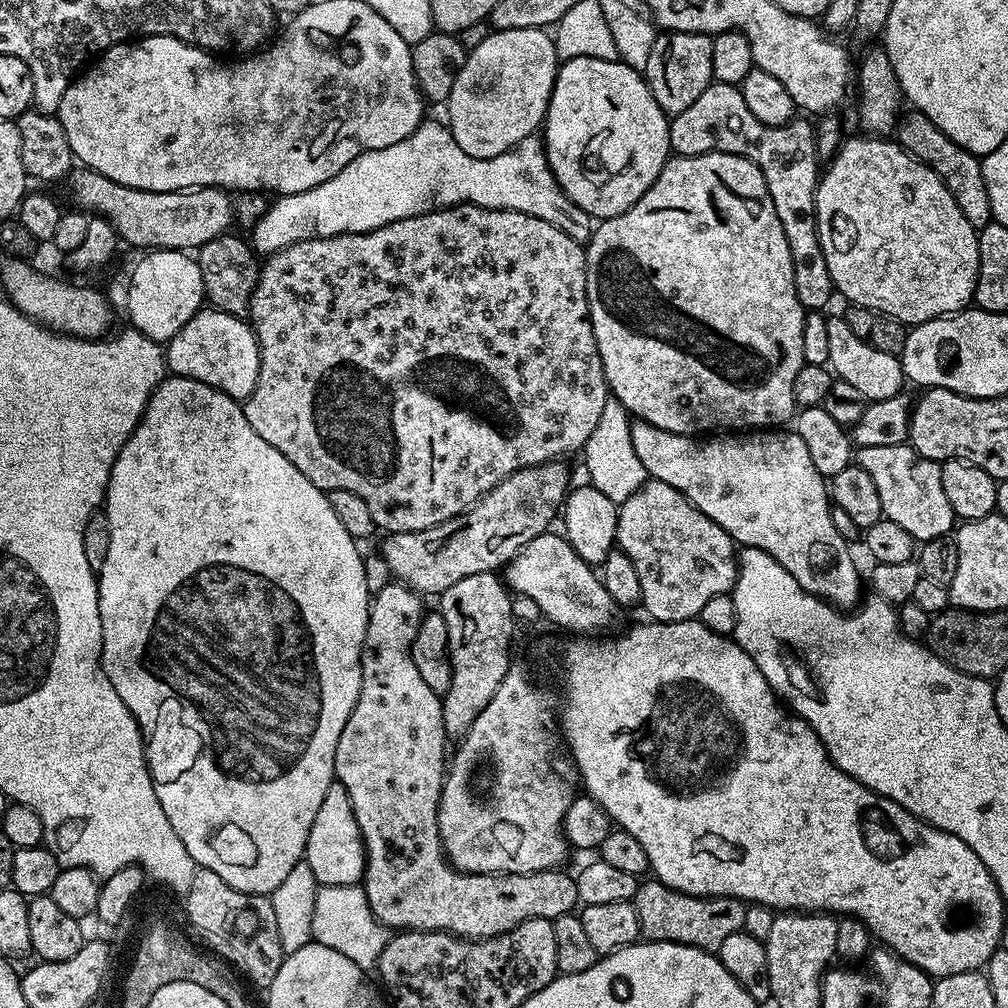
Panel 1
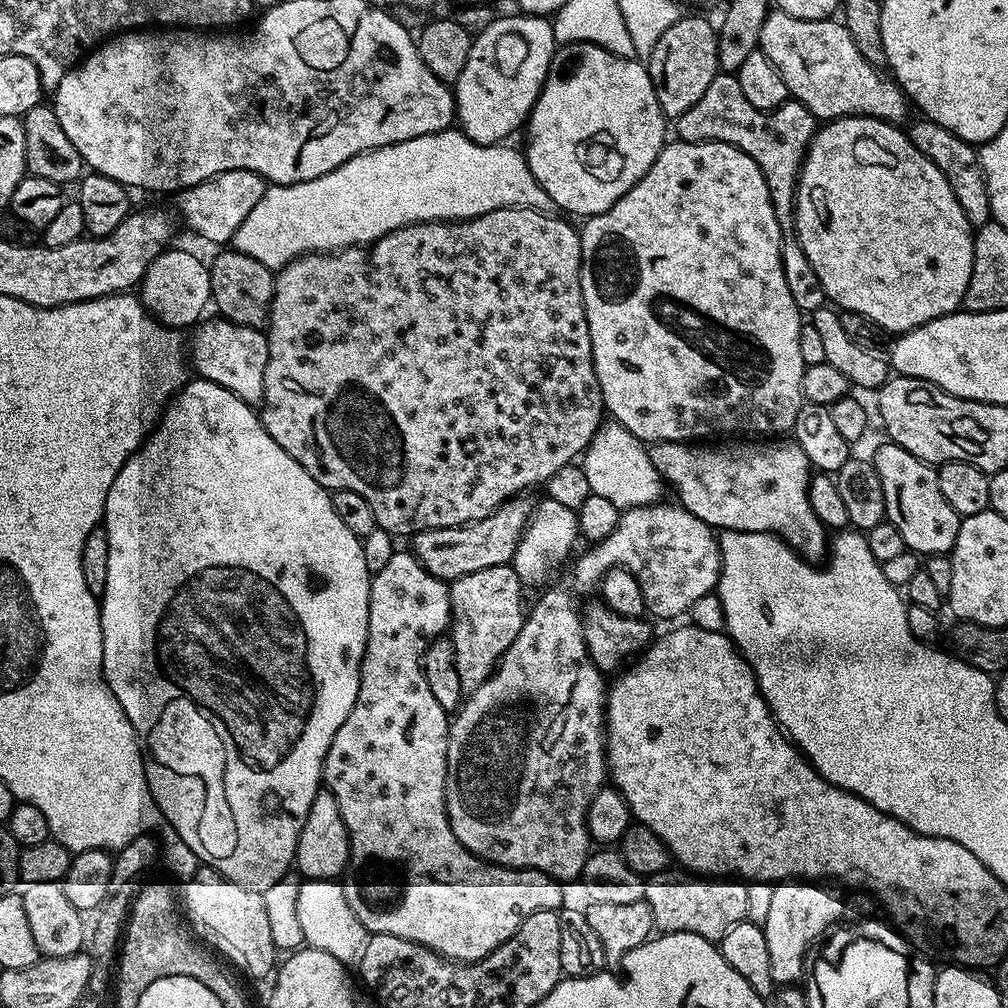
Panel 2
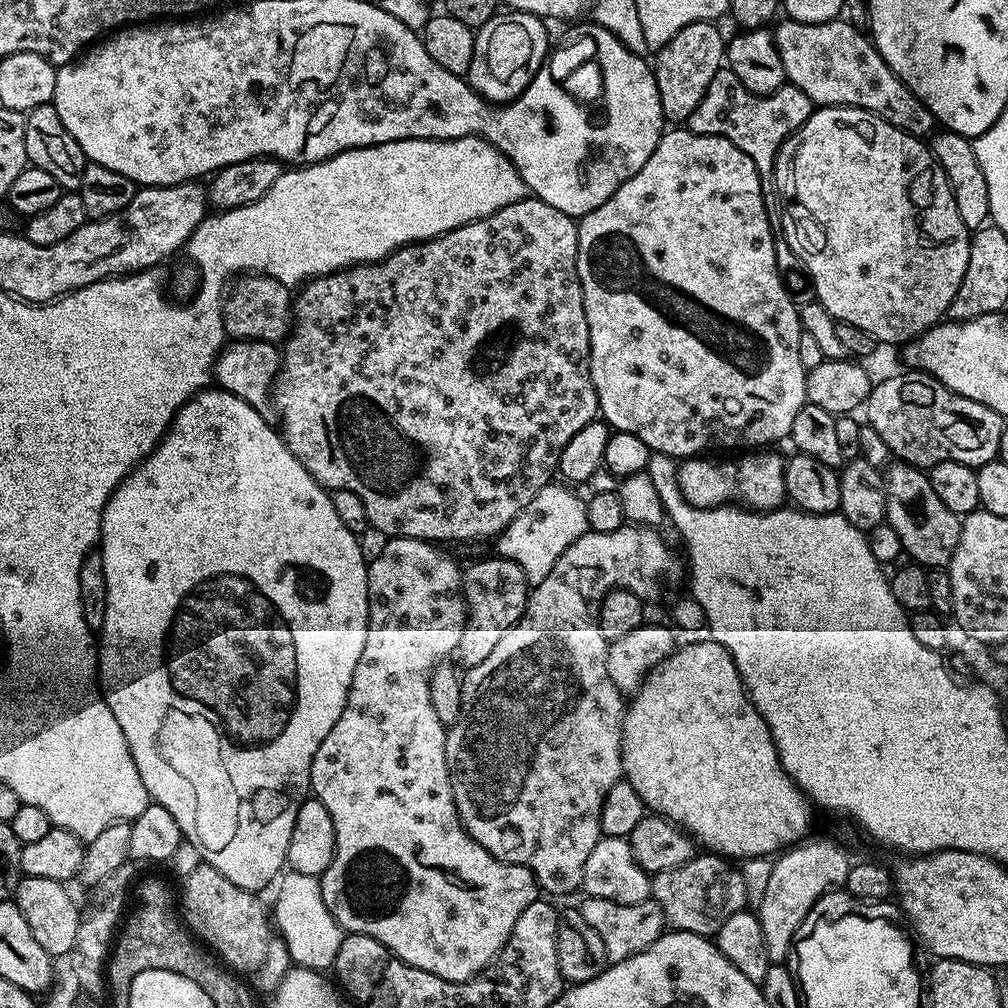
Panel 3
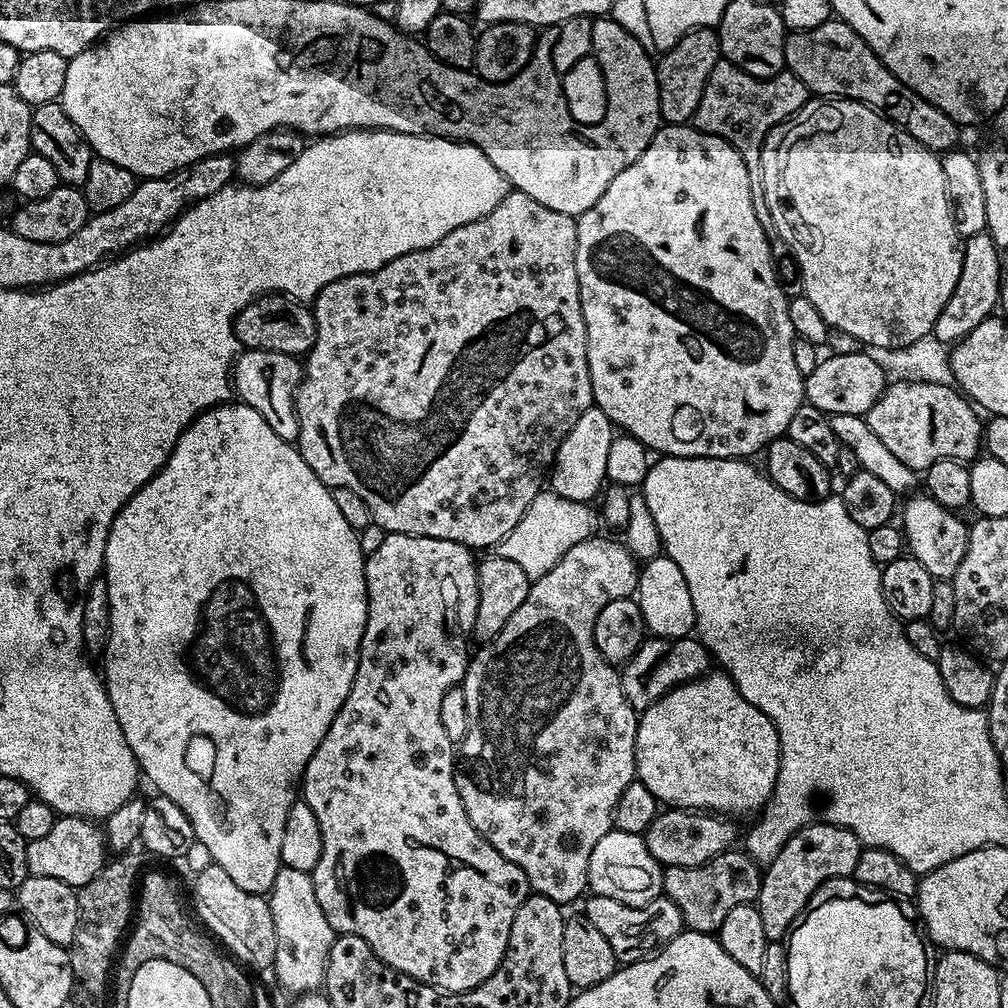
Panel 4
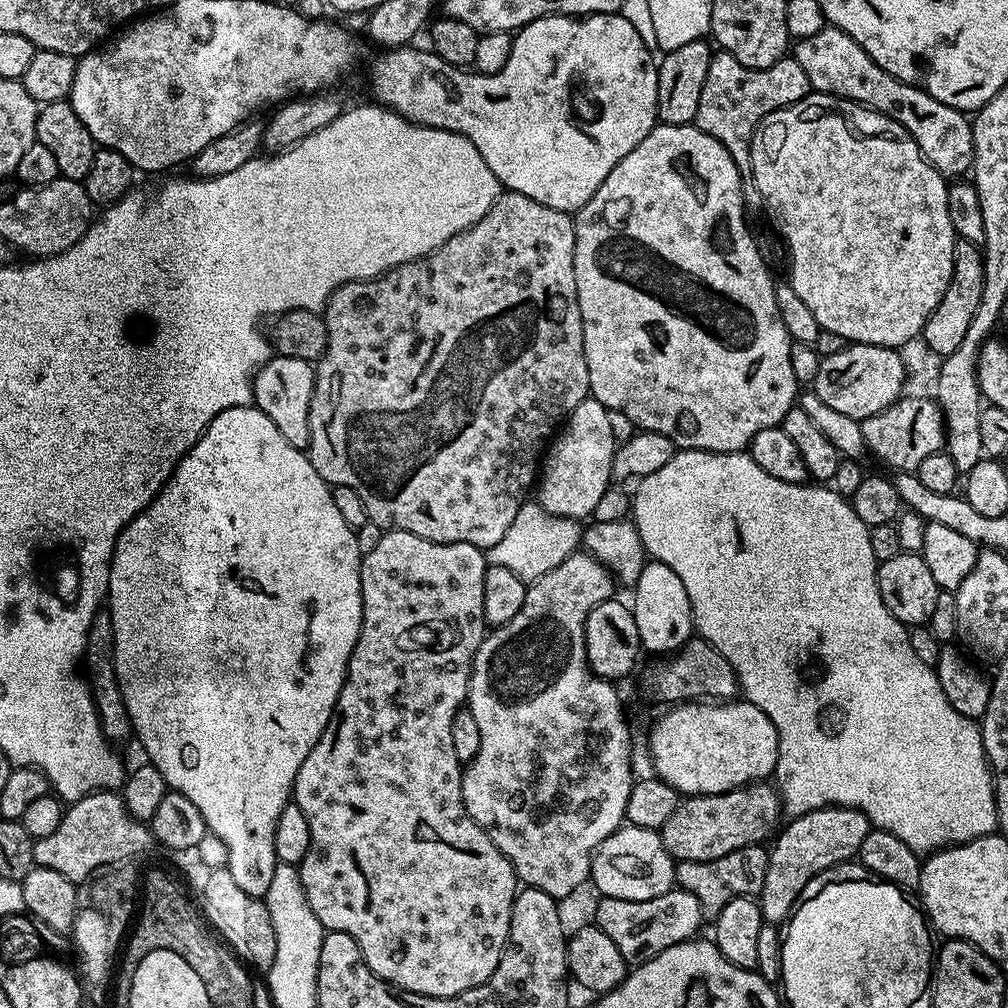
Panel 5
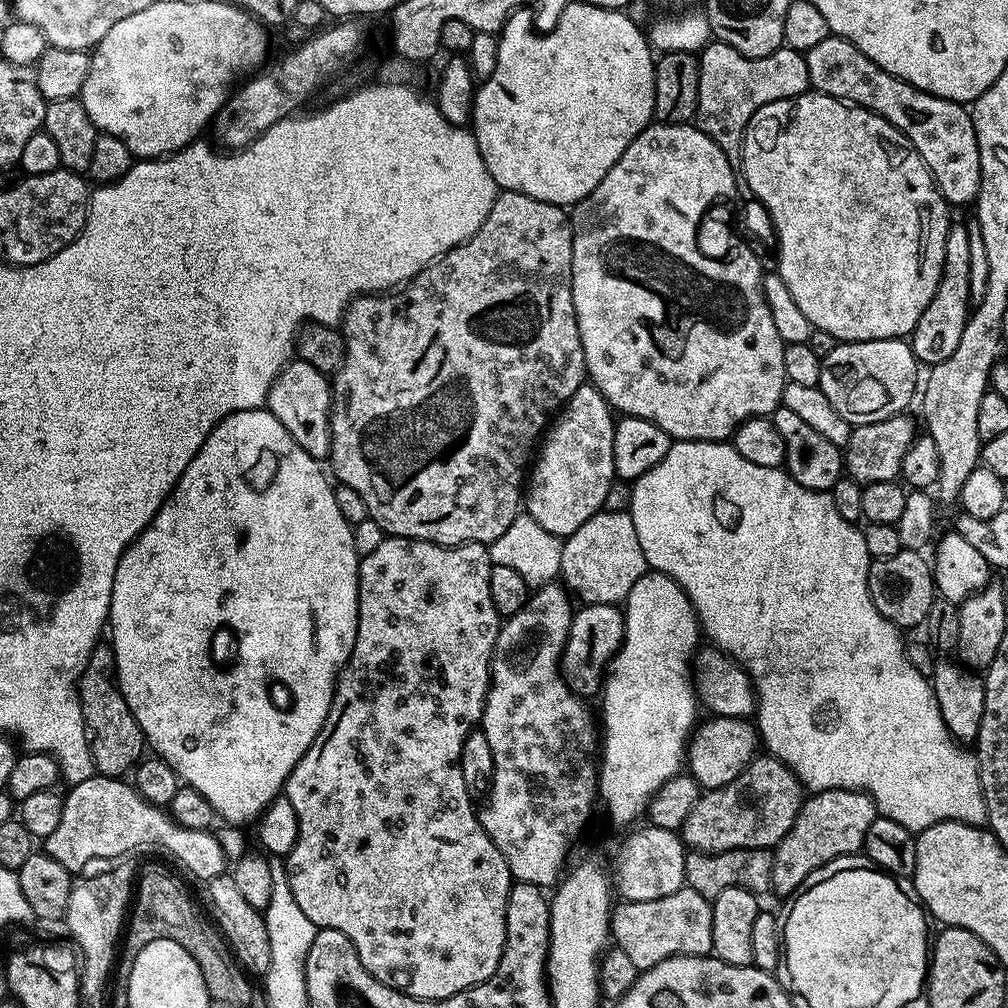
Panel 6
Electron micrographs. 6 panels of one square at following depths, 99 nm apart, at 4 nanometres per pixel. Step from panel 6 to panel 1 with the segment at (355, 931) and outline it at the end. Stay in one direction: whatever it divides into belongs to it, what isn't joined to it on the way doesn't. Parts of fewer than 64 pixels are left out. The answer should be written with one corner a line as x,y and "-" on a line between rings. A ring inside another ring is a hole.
399,582
388,584
371,597
364,648
360,651
358,702
354,702
354,710
350,718
346,718
342,738
338,738
338,750
334,750
335,783
348,791
350,806
364,839
362,887
370,910
389,930
448,932
465,940
485,940
533,918
553,921
569,915
577,907
580,895
575,879
564,870
513,876
458,872
448,863
440,847
438,810
446,775
442,700
422,682
412,657
416,631
426,614
423,602
421,593

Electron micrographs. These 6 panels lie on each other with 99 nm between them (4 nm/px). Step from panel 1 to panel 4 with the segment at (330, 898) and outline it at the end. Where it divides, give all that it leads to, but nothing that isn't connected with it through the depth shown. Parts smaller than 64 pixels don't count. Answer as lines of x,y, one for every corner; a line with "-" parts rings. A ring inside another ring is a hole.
281,867
276,876
276,884
270,893
274,934
276,935
276,980
291,994
317,991
324,983
326,962
330,946
338,935
326,922
318,898
314,898
314,882
311,875
302,870

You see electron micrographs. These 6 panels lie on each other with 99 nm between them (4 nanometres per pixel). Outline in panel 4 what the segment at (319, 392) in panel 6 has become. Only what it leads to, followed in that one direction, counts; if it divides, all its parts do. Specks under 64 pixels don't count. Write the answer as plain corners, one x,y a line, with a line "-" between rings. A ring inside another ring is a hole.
249,348
237,355
232,369
231,379
234,381
234,392
243,403
248,404
278,434
278,438
289,442
299,441
300,423
296,413
296,392
300,389
302,364
290,354
278,354
274,350
254,350

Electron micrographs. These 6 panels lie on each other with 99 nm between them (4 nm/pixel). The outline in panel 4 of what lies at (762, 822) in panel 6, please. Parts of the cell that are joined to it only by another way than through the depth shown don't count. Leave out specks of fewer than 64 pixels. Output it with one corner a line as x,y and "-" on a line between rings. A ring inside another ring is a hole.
665,807
657,811
654,822
642,833
646,842
646,850
654,854
654,858
664,868
670,866
702,866
702,862
710,862
710,858
718,858
718,854
729,851
732,844
737,843
738,832
731,824
731,819
720,814
709,814
699,810

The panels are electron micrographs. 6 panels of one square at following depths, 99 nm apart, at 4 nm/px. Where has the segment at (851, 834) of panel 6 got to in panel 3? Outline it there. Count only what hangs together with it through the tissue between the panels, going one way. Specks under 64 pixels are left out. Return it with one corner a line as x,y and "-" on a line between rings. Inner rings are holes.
815,834
781,851
775,857
766,894
758,902
762,938
766,938
769,961
784,962
789,959
798,933
812,916
814,904
827,892
843,889
852,866
853,861
848,860
847,850
838,841
827,840
826,837
815,836
-
804,919
806,919
805,924

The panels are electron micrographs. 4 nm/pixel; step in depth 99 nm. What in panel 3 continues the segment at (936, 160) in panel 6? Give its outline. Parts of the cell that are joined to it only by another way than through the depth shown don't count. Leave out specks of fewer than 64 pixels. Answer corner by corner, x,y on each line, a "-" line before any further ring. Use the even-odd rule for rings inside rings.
787,18
781,21
780,25
779,23
775,25
774,35
776,49
784,63
787,83
798,86
798,90
802,90
802,94
806,94
806,98
810,98
813,105
826,108
861,108
867,112
874,112
886,122
898,126
904,132
909,132
911,136
924,138
933,131
932,112
927,108
929,105
916,97
898,79
894,70
886,66
886,62
878,54
876,45
865,33
864,36
860,33
863,31
857,25
844,18
827,20
821,24
807,24

